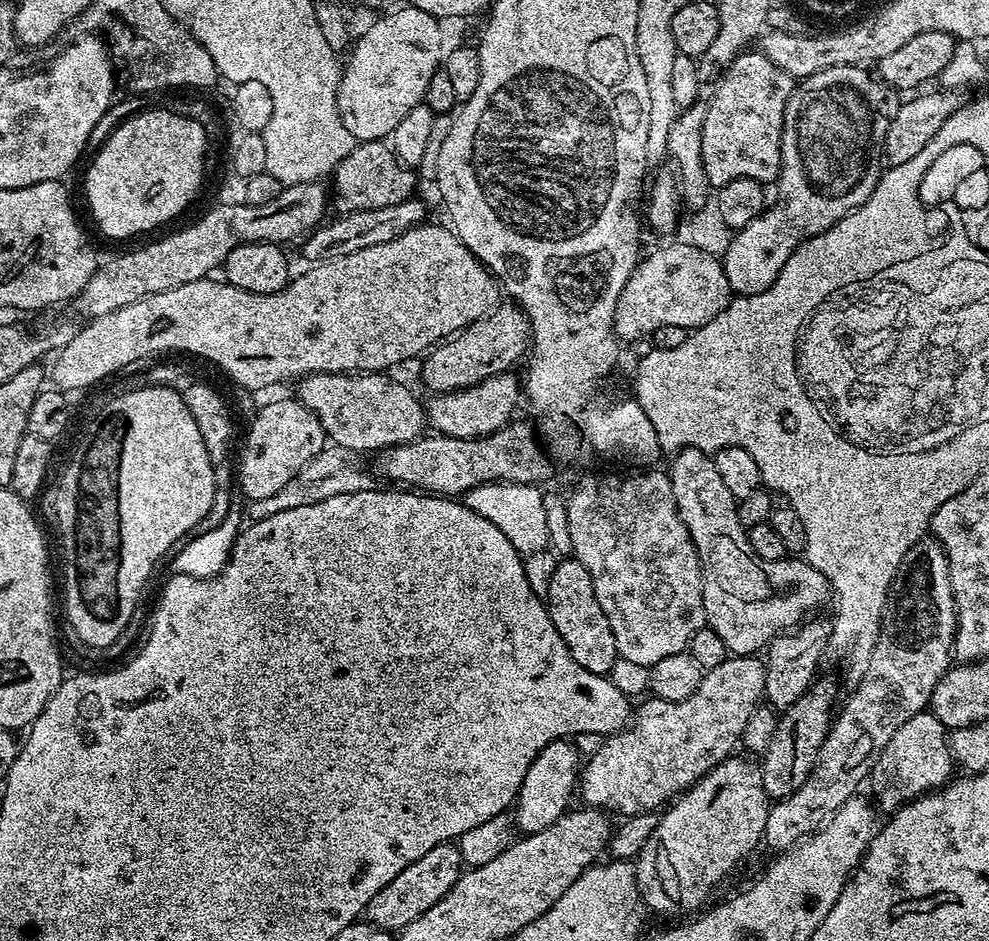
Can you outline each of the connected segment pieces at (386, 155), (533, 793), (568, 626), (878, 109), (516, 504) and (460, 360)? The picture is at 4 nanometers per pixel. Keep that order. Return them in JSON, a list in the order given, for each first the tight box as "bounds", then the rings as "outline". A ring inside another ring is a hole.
[{"bounds":[330,140,418,213],"outline":[[[362,140],[355,148],[342,158],[331,177],[330,192],[334,197],[334,208],[337,213],[357,212],[358,210],[378,210],[378,206],[394,206],[394,202],[402,202],[413,195],[412,192],[418,185],[418,176],[408,165],[403,164],[395,153],[392,152],[391,143],[384,140]]]},{"bounds":[514,739,582,834],"outline":[[[571,739],[550,742],[534,758],[530,770],[516,795],[514,805],[514,824],[521,833],[527,834],[546,830],[550,822],[558,822],[563,812],[569,811],[578,788],[582,771],[582,755]],[[521,828],[521,829],[520,829]]]},{"bounds":[546,558,617,676],"outline":[[[564,558],[560,562],[548,576],[546,603],[550,618],[558,634],[562,634],[562,642],[566,642],[574,662],[578,662],[578,666],[586,666],[586,670],[594,674],[608,676],[617,660],[614,630],[610,630],[610,622],[606,614],[602,614],[602,606],[598,606],[598,594],[594,594],[594,582],[590,582],[590,570],[574,558]]]},{"bounds":[722,64,902,296],"outline":[[[858,64],[846,66],[830,66],[826,70],[818,70],[818,74],[803,77],[793,87],[790,102],[786,102],[786,114],[782,126],[782,162],[780,174],[774,187],[780,195],[776,205],[765,207],[764,213],[750,226],[739,229],[736,236],[722,252],[722,263],[726,270],[726,278],[730,282],[733,293],[749,296],[755,292],[766,290],[778,278],[782,266],[786,266],[786,258],[794,254],[794,250],[812,236],[822,234],[834,226],[847,214],[854,212],[870,198],[874,186],[878,186],[882,171],[882,145],[886,138],[888,122],[894,118],[902,100],[897,89],[892,88],[880,79],[872,76],[867,67]]]},{"bounds":[462,483,549,554],"outline":[[[486,483],[474,486],[469,492],[463,493],[462,503],[474,514],[482,514],[482,518],[490,518],[506,538],[510,538],[510,546],[521,554],[540,552],[549,547],[546,526],[545,493],[537,485],[524,483]]]},{"bounds":[420,302,532,394],"outline":[[[501,302],[482,318],[467,324],[455,336],[435,345],[423,357],[420,376],[432,394],[472,387],[494,374],[515,369],[515,364],[525,359],[531,339],[532,327],[524,309],[515,302]]]}]

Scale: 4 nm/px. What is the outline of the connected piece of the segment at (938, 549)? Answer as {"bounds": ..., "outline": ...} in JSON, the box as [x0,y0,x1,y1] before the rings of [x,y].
{"bounds":[763,534,956,850],"outline":[[[925,534],[921,536],[918,542],[914,542],[914,546],[910,546],[910,550],[906,550],[906,554],[898,566],[896,577],[892,579],[892,589],[888,591],[888,604],[884,608],[884,619],[880,621],[880,633],[876,639],[874,650],[868,659],[866,670],[855,687],[853,687],[857,688],[853,690],[852,697],[845,702],[844,709],[842,709],[842,704],[839,711],[835,713],[832,727],[828,730],[828,737],[825,738],[820,747],[820,753],[816,759],[814,770],[806,778],[806,782],[802,782],[802,786],[798,786],[798,790],[794,790],[794,794],[790,794],[784,800],[775,801],[775,803],[769,807],[768,817],[766,818],[766,830],[764,831],[763,838],[763,843],[765,845],[769,844],[772,848],[780,848],[776,850],[788,850],[793,846],[799,845],[805,838],[811,837],[813,833],[815,833],[817,829],[827,821],[829,816],[832,816],[837,812],[837,810],[839,810],[839,808],[845,807],[845,805],[851,801],[848,799],[850,799],[851,796],[859,790],[860,783],[862,783],[863,780],[865,783],[866,777],[870,772],[870,765],[875,761],[876,757],[879,756],[881,750],[884,749],[886,742],[890,742],[890,738],[894,738],[894,733],[898,730],[898,726],[902,726],[902,722],[910,722],[910,718],[914,718],[914,714],[925,711],[925,709],[929,707],[934,686],[938,686],[942,674],[946,674],[950,665],[953,663],[954,653],[952,651],[952,639],[955,637],[956,603],[954,602],[954,590],[950,586],[950,566],[948,565],[948,559],[944,553],[943,546],[940,545],[940,541],[933,538],[931,535]]]}

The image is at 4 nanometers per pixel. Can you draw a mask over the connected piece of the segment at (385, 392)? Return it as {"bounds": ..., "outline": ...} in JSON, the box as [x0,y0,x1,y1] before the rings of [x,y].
{"bounds":[298,372,426,454],"outline":[[[311,372],[299,381],[298,399],[316,415],[318,422],[322,422],[325,437],[335,447],[345,448],[357,454],[375,454],[381,448],[409,444],[412,440],[420,439],[426,432],[426,413],[422,400],[406,385],[399,384],[388,376],[391,375],[384,372]]]}

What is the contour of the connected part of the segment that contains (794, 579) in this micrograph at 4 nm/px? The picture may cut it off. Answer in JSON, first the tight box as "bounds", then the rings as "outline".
{"bounds":[670,448,830,656],"outline":[[[682,448],[671,457],[671,460],[670,477],[674,502],[678,506],[682,522],[686,522],[686,530],[690,530],[690,538],[698,550],[698,558],[704,571],[702,602],[707,627],[712,628],[714,634],[722,638],[722,642],[726,642],[729,653],[737,656],[759,653],[767,649],[768,643],[775,636],[795,629],[805,617],[812,614],[807,612],[823,606],[824,599],[827,596],[829,599],[830,596],[828,579],[818,574],[818,570],[814,570],[814,566],[810,566],[803,558],[766,562],[766,558],[758,558],[758,554],[754,554],[754,546],[750,546],[747,531],[738,518],[737,498],[734,494],[730,494],[726,482],[722,482],[715,459],[709,453],[697,448]]]}

